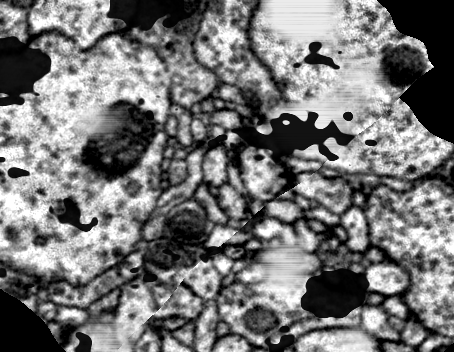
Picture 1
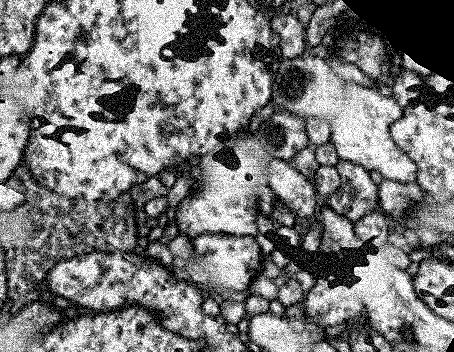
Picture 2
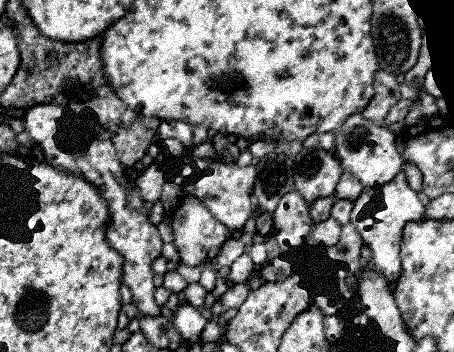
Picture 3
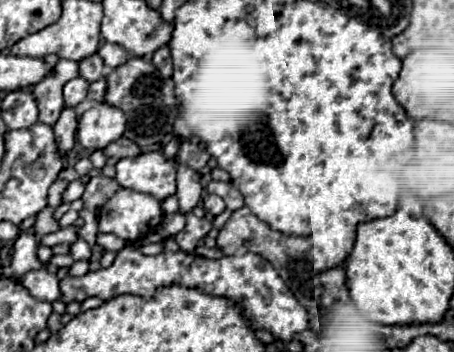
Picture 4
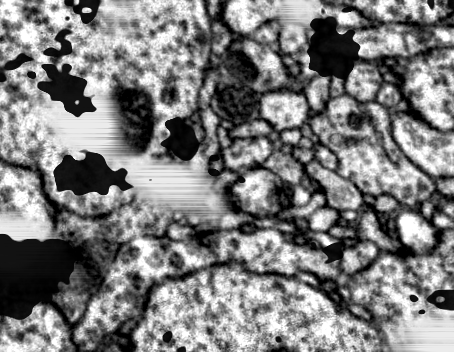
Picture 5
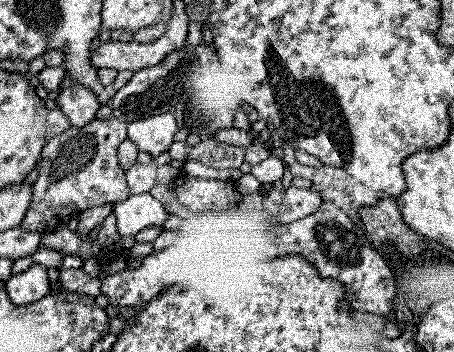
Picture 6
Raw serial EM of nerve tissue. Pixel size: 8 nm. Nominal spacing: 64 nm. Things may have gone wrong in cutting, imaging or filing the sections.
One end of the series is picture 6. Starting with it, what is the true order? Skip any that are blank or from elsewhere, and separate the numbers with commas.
6, 1, 5, 4, 3, 2

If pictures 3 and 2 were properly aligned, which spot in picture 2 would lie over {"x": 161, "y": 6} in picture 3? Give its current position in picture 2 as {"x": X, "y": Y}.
{"x": 58, "y": 100}

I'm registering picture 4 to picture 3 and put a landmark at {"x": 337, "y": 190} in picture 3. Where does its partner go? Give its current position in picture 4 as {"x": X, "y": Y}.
{"x": 112, "y": 67}

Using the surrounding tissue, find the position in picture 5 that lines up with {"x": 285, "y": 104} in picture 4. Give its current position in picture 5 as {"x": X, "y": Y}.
{"x": 99, "y": 89}

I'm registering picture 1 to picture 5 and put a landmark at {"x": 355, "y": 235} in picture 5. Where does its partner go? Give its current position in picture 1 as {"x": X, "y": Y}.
{"x": 333, "y": 236}

